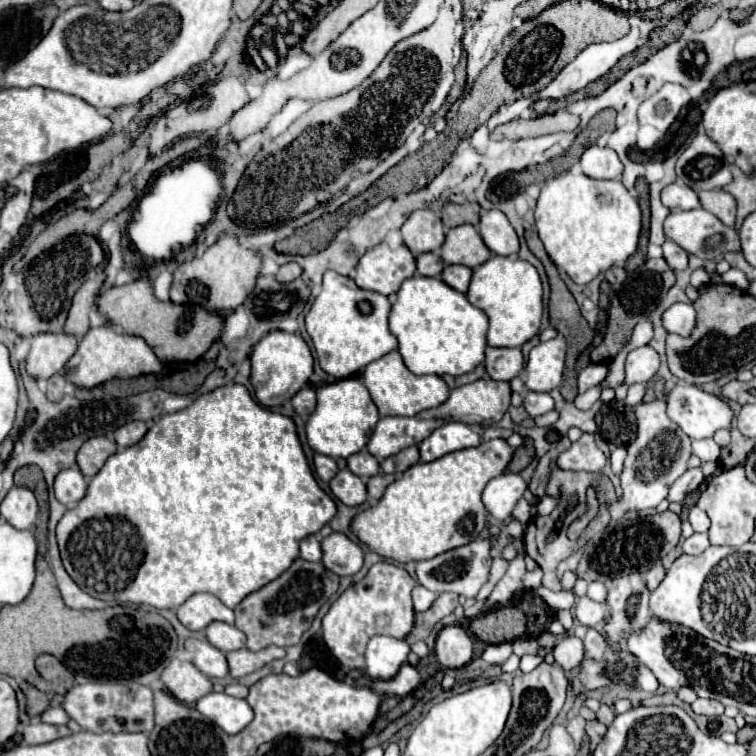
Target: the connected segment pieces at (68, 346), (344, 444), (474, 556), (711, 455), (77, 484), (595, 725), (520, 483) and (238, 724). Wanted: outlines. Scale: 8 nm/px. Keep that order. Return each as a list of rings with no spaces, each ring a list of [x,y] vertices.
[[[36,334],[26,358],[26,372],[32,378],[50,378],[62,372],[64,364],[76,352],[76,338],[70,334]]]
[[[344,378],[318,388],[316,394],[318,406],[306,422],[308,446],[314,452],[326,454],[330,458],[348,458],[366,448],[368,436],[372,436],[372,428],[380,420],[378,408],[370,398],[368,388],[358,378]]]
[[[474,540],[472,544],[448,550],[436,558],[416,562],[416,576],[422,586],[434,592],[456,592],[464,596],[476,596],[490,572],[490,548],[488,540]]]
[[[704,438],[704,440],[692,440],[692,452],[702,460],[718,460],[720,458],[720,446],[712,440],[712,438]]]
[[[72,466],[56,476],[54,494],[56,500],[60,500],[62,504],[76,504],[86,496],[86,492],[88,492],[88,480],[80,472],[80,468]]]
[[[588,720],[586,722],[586,734],[590,738],[590,748],[596,748],[596,744],[606,734],[606,726],[602,722],[598,722],[598,720]]]
[[[504,472],[486,484],[482,500],[490,516],[498,520],[506,520],[510,518],[514,506],[518,504],[518,500],[524,496],[526,490],[528,490],[528,482],[520,474]]]
[[[210,692],[196,702],[196,710],[220,726],[226,734],[238,734],[250,724],[254,712],[246,700],[228,696],[224,692]]]

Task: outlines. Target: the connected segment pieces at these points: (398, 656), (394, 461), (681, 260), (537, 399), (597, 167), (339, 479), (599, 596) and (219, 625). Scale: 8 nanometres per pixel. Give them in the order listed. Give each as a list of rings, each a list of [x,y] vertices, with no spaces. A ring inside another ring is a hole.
[[[374,636],[366,648],[366,674],[372,680],[390,680],[406,662],[410,644],[392,636]]]
[[[412,446],[412,448],[406,448],[406,450],[398,452],[396,456],[386,458],[380,466],[382,466],[382,470],[384,470],[386,474],[398,474],[398,476],[400,476],[402,472],[406,472],[410,466],[414,466],[414,464],[418,464],[418,462],[420,462],[418,448]]]
[[[666,240],[662,244],[664,250],[664,260],[668,262],[668,266],[672,270],[686,270],[688,268],[688,252],[684,252],[684,248],[680,248],[676,242]]]
[[[528,392],[524,398],[524,408],[526,412],[536,418],[542,416],[546,412],[550,412],[554,408],[554,400],[550,394],[540,394],[540,392]]]
[[[590,146],[582,158],[580,166],[586,176],[590,178],[612,178],[618,180],[624,172],[624,164],[620,162],[618,154],[612,148],[600,148],[600,146]]]
[[[340,470],[330,482],[330,490],[346,506],[360,506],[368,498],[364,480],[356,474],[352,474],[350,470]]]
[[[594,581],[588,586],[587,595],[596,602],[604,602],[606,600],[606,588],[601,581]]]
[[[212,622],[206,626],[206,638],[212,646],[216,646],[222,652],[240,650],[246,646],[246,636],[236,626],[224,624],[224,622]]]

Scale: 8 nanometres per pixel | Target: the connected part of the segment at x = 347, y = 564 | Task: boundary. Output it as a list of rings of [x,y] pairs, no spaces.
[[[332,532],[322,540],[322,564],[338,576],[352,576],[364,564],[362,548],[342,532]]]

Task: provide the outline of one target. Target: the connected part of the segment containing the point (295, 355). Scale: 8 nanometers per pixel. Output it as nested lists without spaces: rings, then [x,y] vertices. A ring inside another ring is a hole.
[[[270,332],[264,336],[252,350],[252,374],[250,382],[254,386],[256,398],[262,406],[272,408],[280,406],[284,400],[290,400],[312,376],[314,372],[314,358],[300,334],[288,334],[288,332]]]

